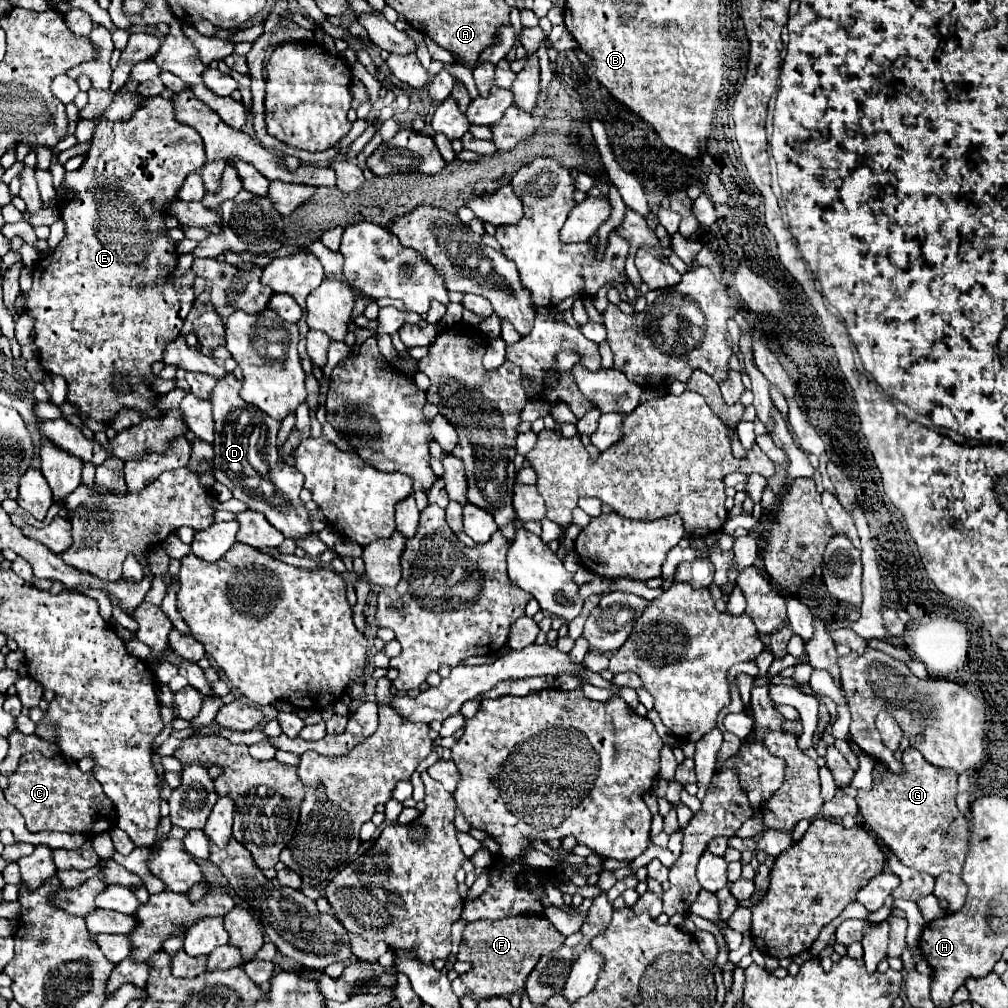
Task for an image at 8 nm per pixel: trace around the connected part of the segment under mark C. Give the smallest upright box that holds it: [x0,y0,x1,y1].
[4,753,116,835]

